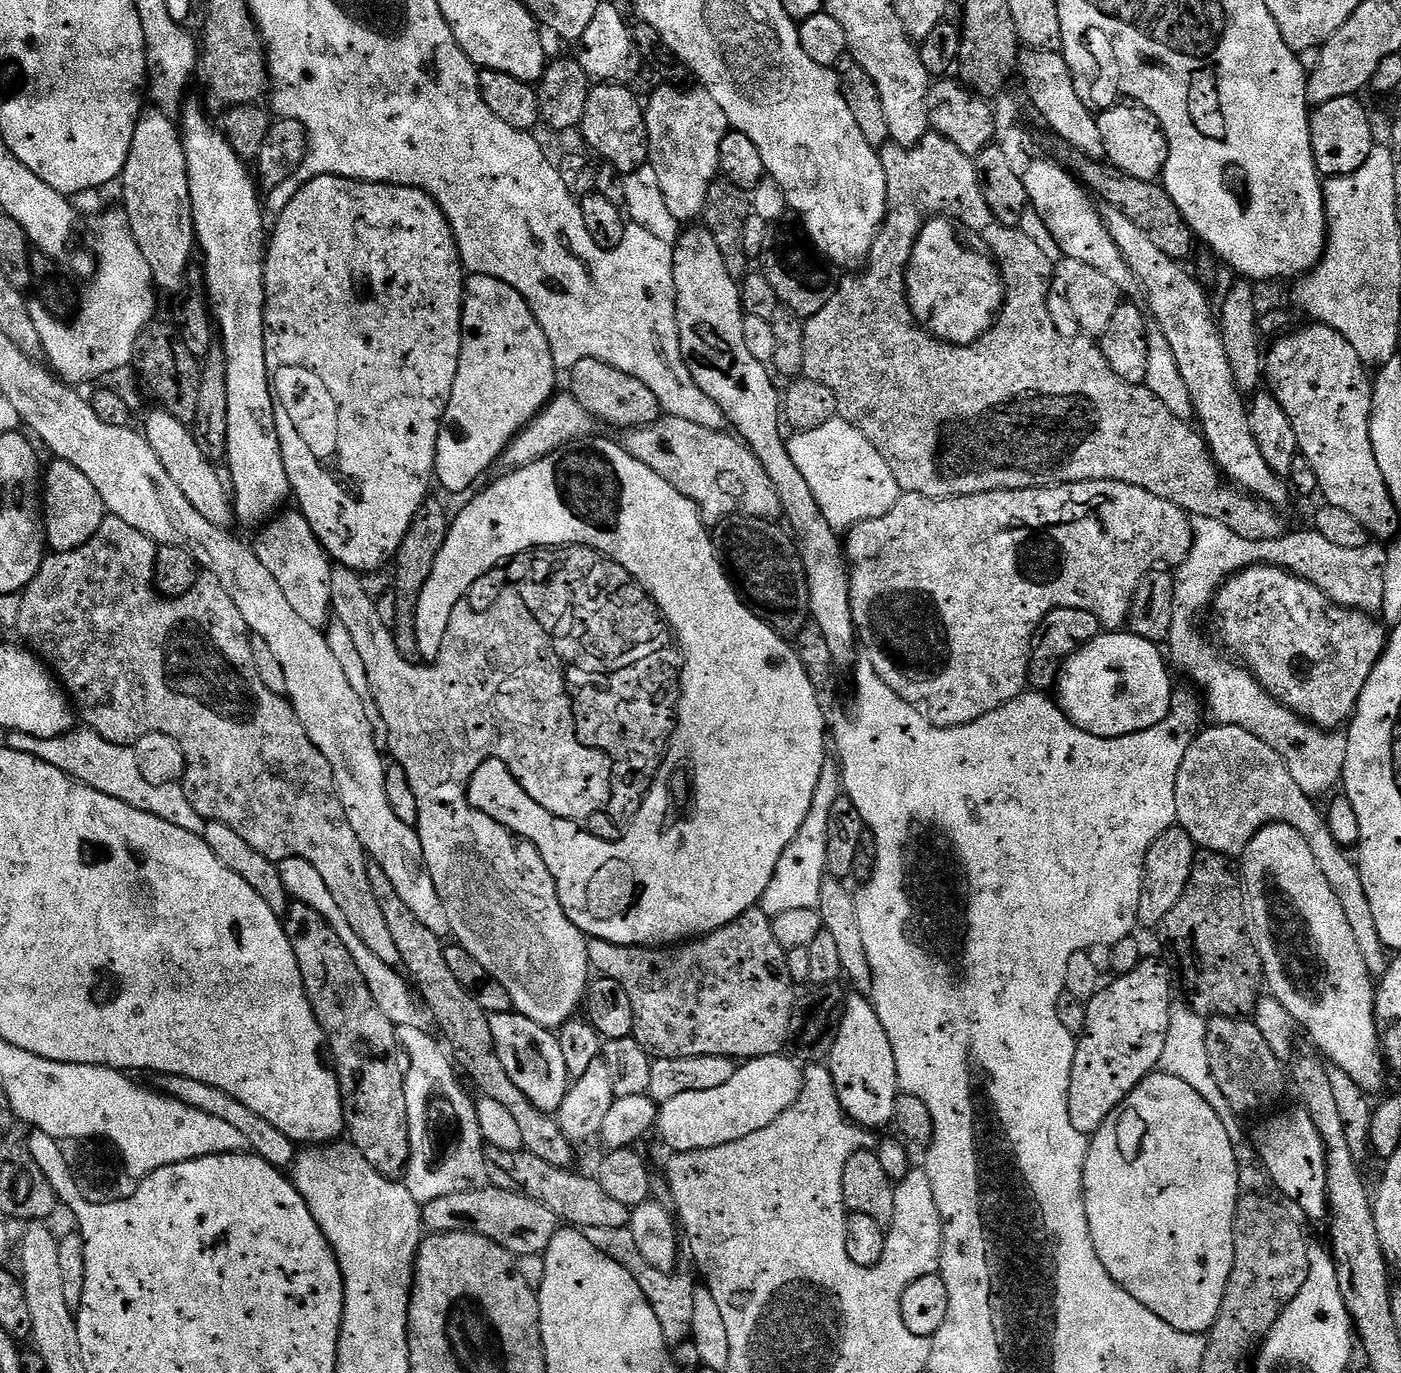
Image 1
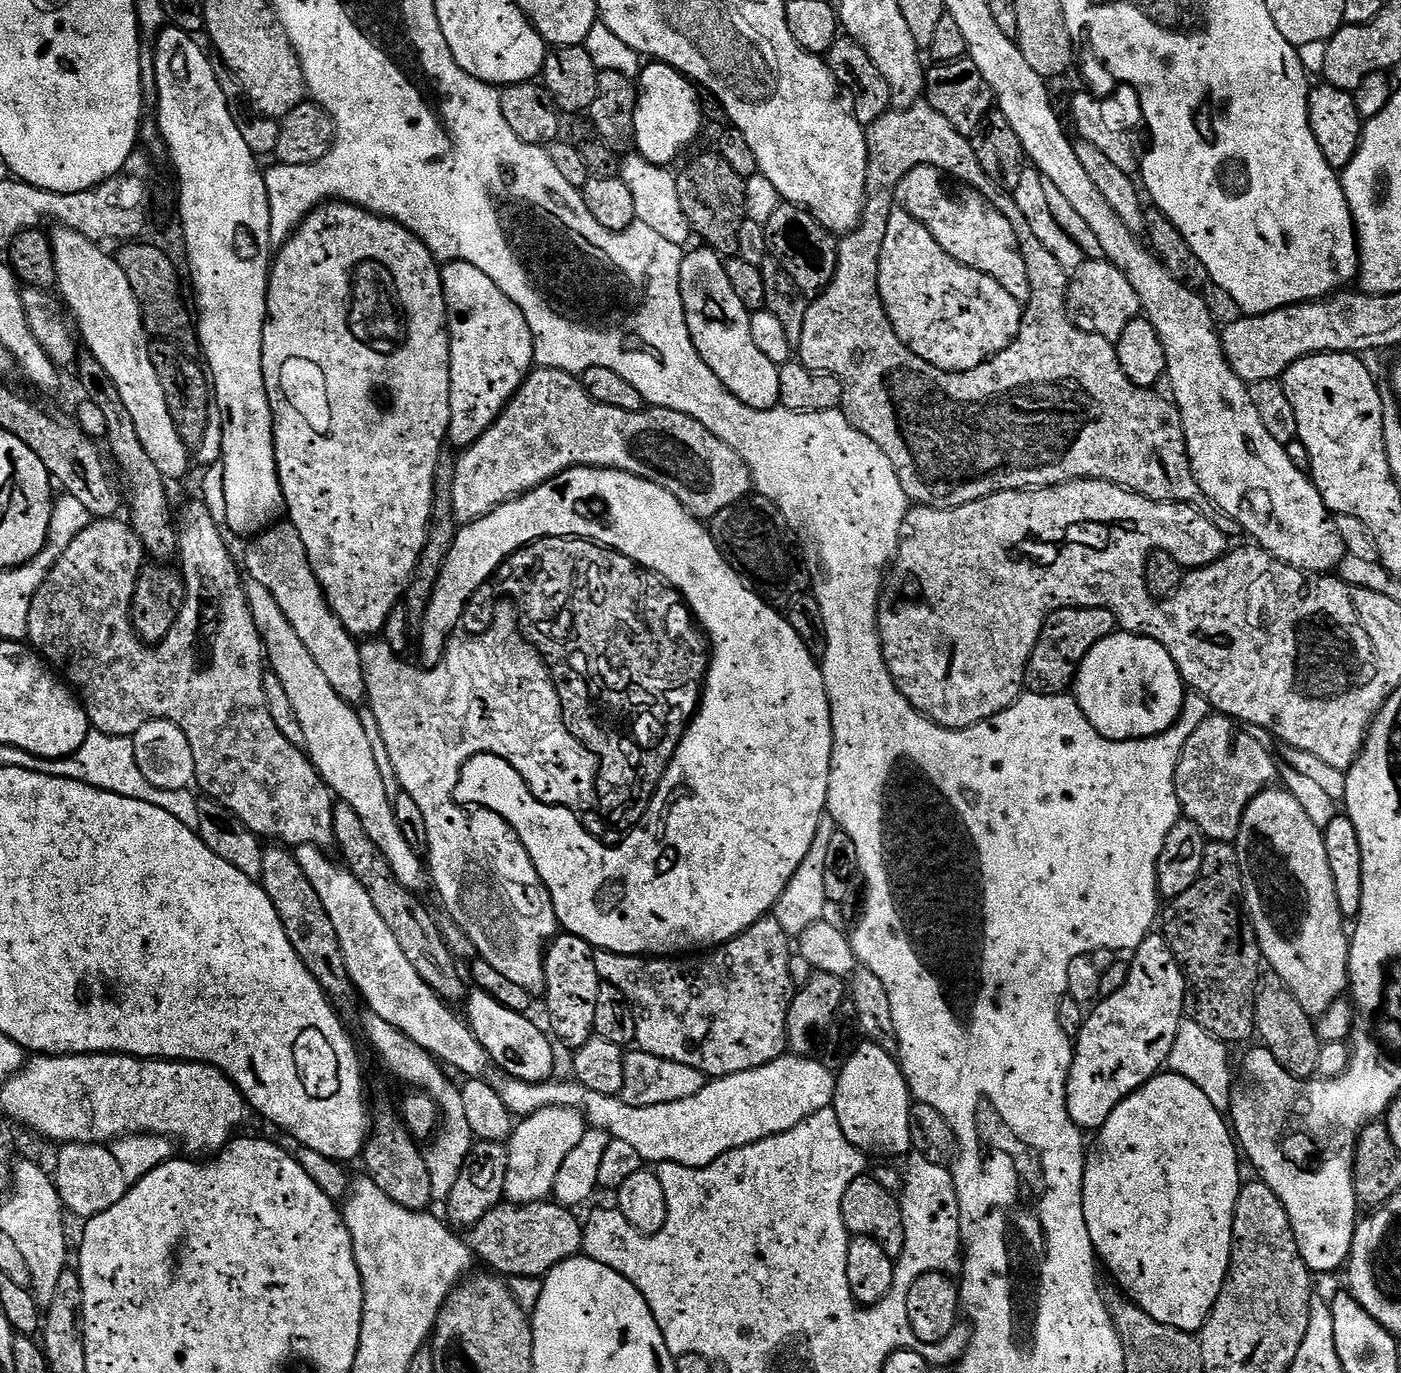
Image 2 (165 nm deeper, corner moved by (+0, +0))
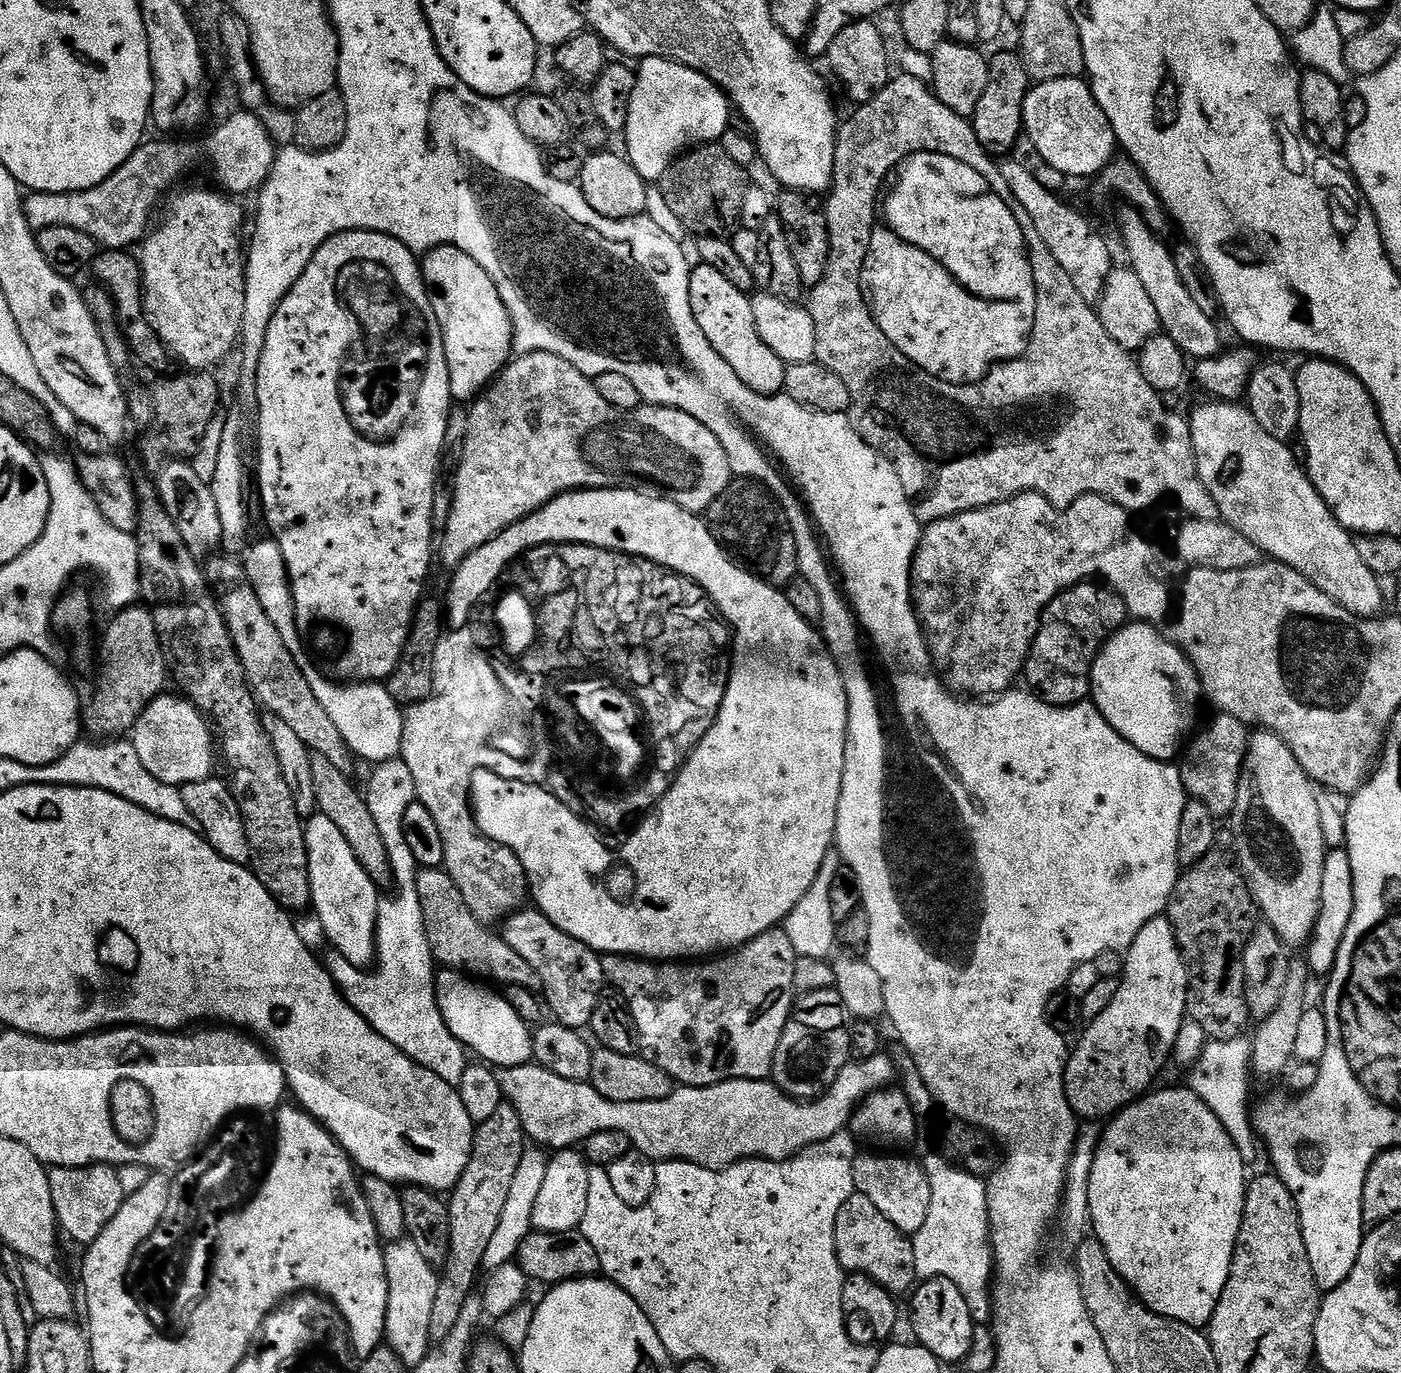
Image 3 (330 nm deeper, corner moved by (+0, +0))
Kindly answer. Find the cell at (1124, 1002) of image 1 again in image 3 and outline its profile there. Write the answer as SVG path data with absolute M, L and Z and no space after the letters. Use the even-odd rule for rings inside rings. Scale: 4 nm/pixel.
M1167 915L1154 917L1146 922L1146 926L1142 926L1142 930L1138 930L1138 938L1134 938L1134 942L1126 949L1124 975L1119 981L1114 1002L1110 1002L1110 1006L1106 1006L1098 1018L1090 1021L1084 1033L1079 1033L1080 1041L1071 1049L1064 1071L1068 1104L1077 1117L1088 1122L1100 1122L1111 1117L1133 1103L1138 1094L1147 1093L1153 1087L1152 1079L1170 1060L1178 1030L1182 1030L1184 1025L1188 1011L1188 969L1184 957L1180 955L1180 947L1176 945L1176 935Z

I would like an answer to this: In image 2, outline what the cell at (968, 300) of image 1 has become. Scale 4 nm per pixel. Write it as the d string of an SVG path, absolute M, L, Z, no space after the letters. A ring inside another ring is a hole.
M893 206L890 210L886 238L882 238L878 290L890 326L894 326L894 334L898 334L900 341L918 354L922 362L930 362L930 366L940 372L969 372L1006 350L1014 342L1024 317L1021 301L1016 300L1003 286L998 286L990 274L982 274L982 270L962 266L962 262L950 258L950 254L946 254L946 250L934 242L934 234L930 234L930 230L926 230L918 218L899 206Z

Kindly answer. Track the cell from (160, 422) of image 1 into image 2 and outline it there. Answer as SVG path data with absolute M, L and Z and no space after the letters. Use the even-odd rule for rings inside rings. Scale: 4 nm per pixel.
M63 226L53 227L50 239L52 253L56 259L58 296L78 329L78 336L83 347L85 344L88 347L85 348L87 353L98 358L98 362L102 362L102 370L106 370L114 386L118 386L118 395L121 396L126 410L130 410L134 426L138 429L138 439L142 441L146 454L150 454L154 466L158 466L158 470L169 481L182 479L188 472L190 449L182 442L178 434L178 426L170 414L170 406L166 406L166 390L162 390L162 382L158 382L158 370L154 370L154 362L150 362L150 350L148 349L150 337L144 331L140 303L138 298L134 298L130 278L126 278L122 266L118 266L115 255L111 251L103 252L100 249L103 247L95 240Z

